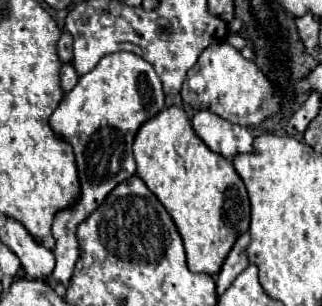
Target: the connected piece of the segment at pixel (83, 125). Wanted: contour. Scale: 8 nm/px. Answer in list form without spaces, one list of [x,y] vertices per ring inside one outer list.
[[[115,52],[103,56],[91,72],[83,74],[77,86],[63,96],[51,114],[51,128],[61,134],[75,150],[81,182],[81,196],[77,204],[61,210],[53,224],[53,238],[57,242],[53,256],[57,264],[51,280],[63,286],[69,284],[73,266],[79,258],[79,244],[75,238],[79,222],[83,222],[119,182],[135,174],[135,158],[131,150],[135,134],[143,122],[153,118],[163,108],[165,94],[153,66],[137,54]]]

